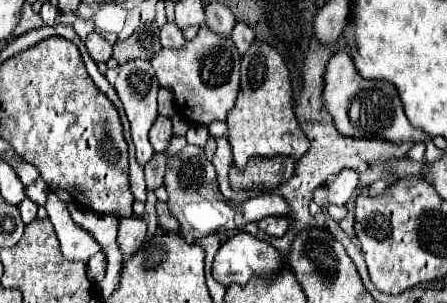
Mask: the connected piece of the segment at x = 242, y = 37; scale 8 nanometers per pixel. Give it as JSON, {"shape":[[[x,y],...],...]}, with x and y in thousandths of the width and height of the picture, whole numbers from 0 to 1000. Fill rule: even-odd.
{"shape":[[[535,73],[535,79],[526,79],[517,119],[521,119],[521,139],[526,139],[530,165],[535,165],[539,178],[548,178],[548,165],[553,165],[553,158],[562,152],[562,139],[570,132],[570,99],[566,99],[562,86],[553,86],[548,73]]]}

